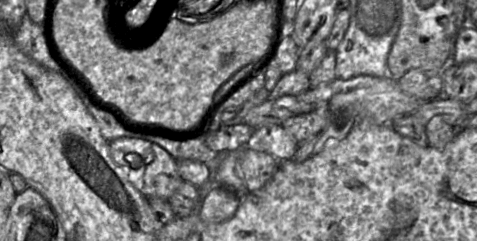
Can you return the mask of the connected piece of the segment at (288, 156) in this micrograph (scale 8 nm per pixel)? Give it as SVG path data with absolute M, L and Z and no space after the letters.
M269 125L255 129L246 147L255 151L265 152L279 162L283 162L293 159L298 144L281 125Z

